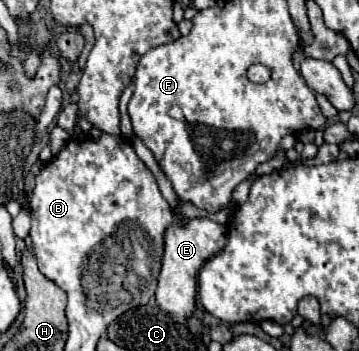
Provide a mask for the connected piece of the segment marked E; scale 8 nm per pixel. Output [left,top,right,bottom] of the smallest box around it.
[155,218,227,323]

